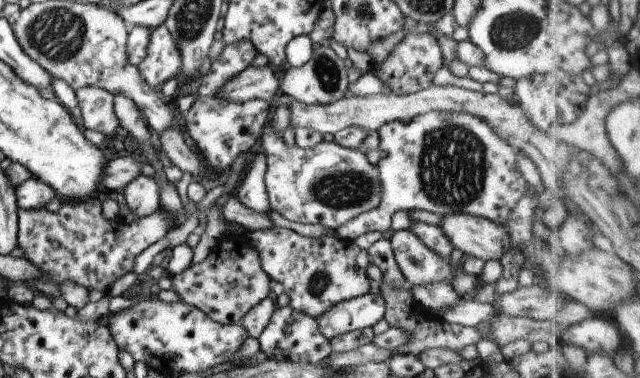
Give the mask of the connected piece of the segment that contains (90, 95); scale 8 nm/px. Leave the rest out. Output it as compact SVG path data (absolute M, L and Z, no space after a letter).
M95 86L75 90L85 129L111 135L120 126L114 110L114 95Z

